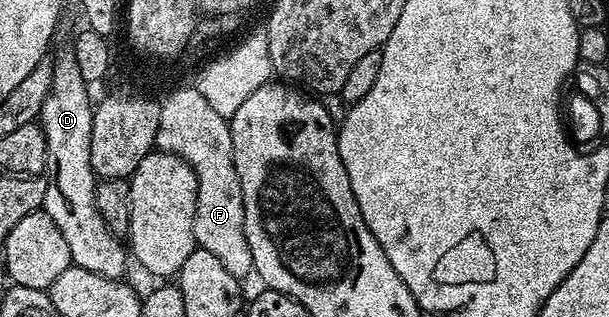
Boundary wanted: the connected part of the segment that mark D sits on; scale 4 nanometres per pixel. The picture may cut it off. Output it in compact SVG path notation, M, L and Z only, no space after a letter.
M66 48L53 55L51 90L44 100L40 125L46 137L47 184L41 209L52 216L56 228L68 243L70 261L88 272L105 278L121 279L128 262L123 239L104 224L100 208L96 208L96 175L92 168L92 120L95 103L90 102L91 87L80 76L73 49Z

